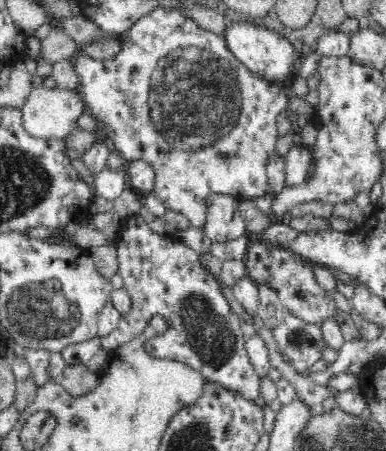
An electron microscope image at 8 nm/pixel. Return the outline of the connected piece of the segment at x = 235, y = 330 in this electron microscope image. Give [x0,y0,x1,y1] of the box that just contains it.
[101,214,261,400]

